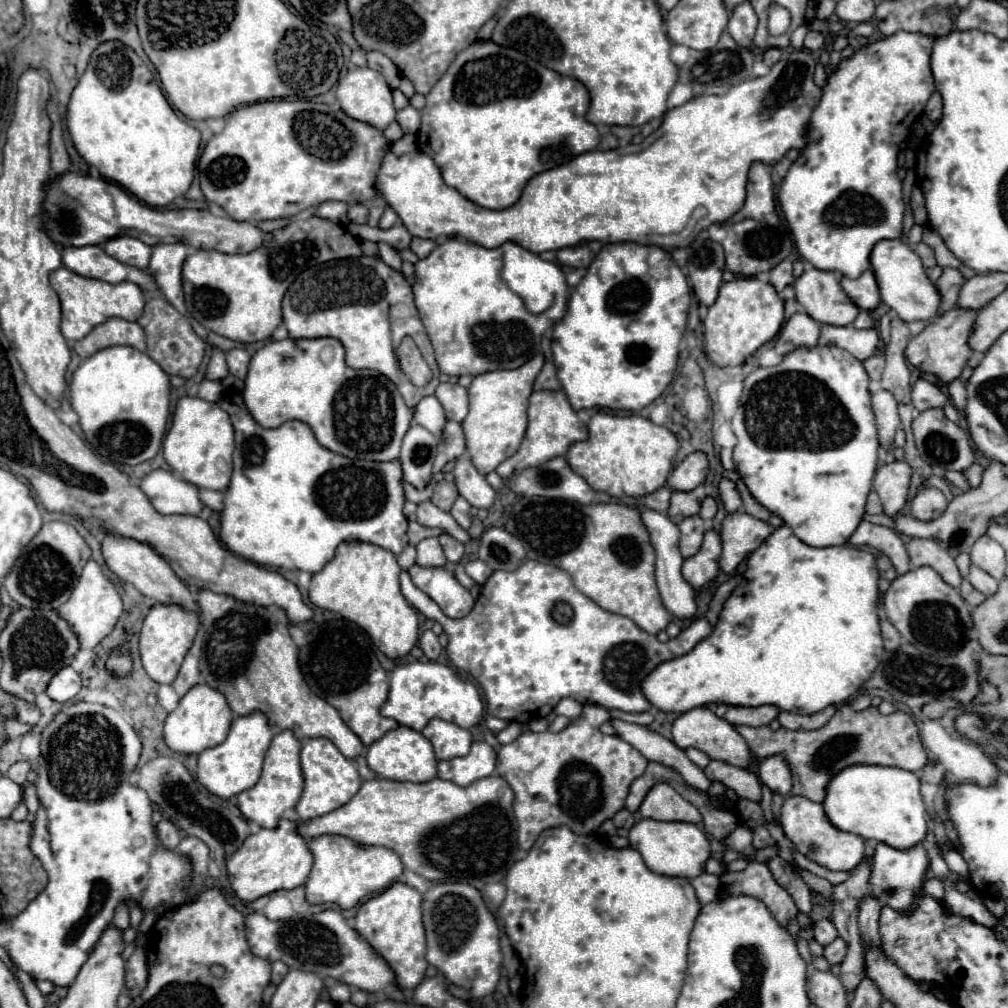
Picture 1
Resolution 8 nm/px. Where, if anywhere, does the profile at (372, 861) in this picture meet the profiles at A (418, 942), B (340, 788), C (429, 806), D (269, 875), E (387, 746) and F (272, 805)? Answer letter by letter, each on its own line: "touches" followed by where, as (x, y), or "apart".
A: touches (380, 891)
B: apart
C: touches (361, 844)
D: touches (312, 861)
E: apart
F: apart

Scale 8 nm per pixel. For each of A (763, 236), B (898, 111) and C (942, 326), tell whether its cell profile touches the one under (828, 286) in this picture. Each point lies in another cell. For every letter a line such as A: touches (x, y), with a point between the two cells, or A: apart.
A: apart
B: touches (824, 270)
C: apart

